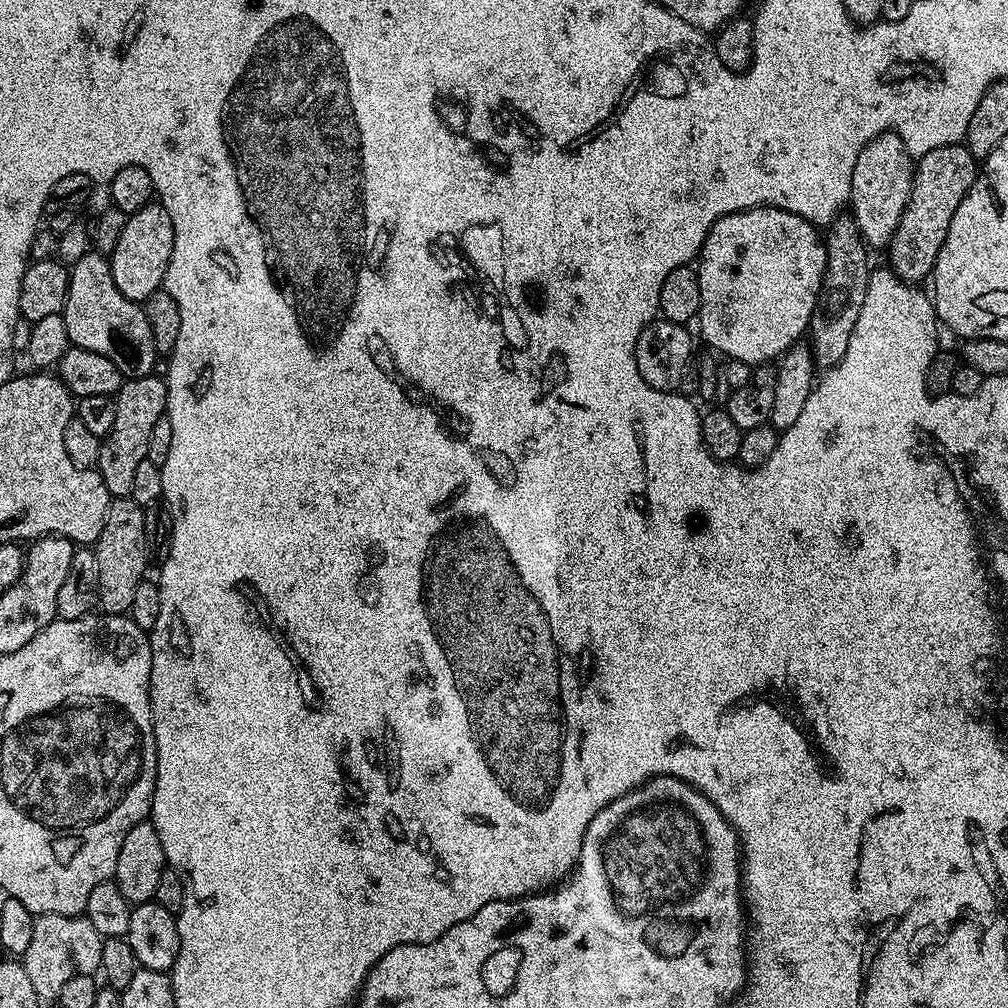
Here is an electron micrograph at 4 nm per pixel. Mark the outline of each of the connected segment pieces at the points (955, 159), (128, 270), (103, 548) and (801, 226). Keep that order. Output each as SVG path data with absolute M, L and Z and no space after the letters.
M963 143L938 146L915 161L912 193L902 214L902 222L898 222L898 230L894 230L886 249L887 263L898 278L907 284L919 285L935 272L950 222L954 222L954 210L958 210L962 198L966 198L977 171L978 161Z
M159 202L147 204L142 210L131 213L126 226L122 226L118 246L114 246L110 254L114 286L118 286L126 298L137 302L148 300L150 294L161 291L173 250L174 222L170 222L170 214Z
M116 498L108 508L108 517L102 526L100 539L94 545L98 558L99 607L109 616L123 616L131 610L134 592L145 579L144 571L150 568L146 546L144 509L131 498Z
M771 206L748 208L744 212L735 212L729 216L718 218L718 222L714 222L710 234L706 234L706 242L700 248L698 257L698 271L700 273L698 278L698 286L700 287L698 325L700 324L701 338L713 348L709 348L713 353L719 354L721 357L724 355L724 358L727 358L729 361L748 363L753 366L764 366L769 362L779 361L780 357L789 348L793 348L794 345L801 343L805 339L812 322L814 306L820 297L820 289L824 286L824 271L826 270L826 258L828 257L822 243L821 233L819 236L816 232L819 232L817 225L806 222L798 214L790 214L786 210Z

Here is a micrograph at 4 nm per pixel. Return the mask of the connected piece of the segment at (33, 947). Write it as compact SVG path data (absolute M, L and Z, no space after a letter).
M42 914L35 917L34 935L30 938L30 946L26 946L22 963L41 1001L59 1001L62 986L66 986L70 978L99 973L103 945L104 940L98 934L98 930L94 930L88 917L83 914Z

